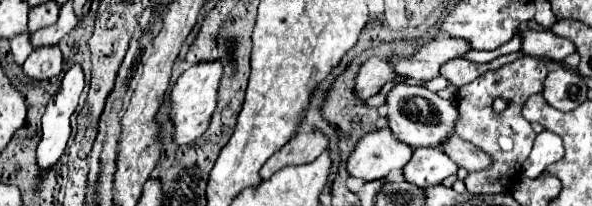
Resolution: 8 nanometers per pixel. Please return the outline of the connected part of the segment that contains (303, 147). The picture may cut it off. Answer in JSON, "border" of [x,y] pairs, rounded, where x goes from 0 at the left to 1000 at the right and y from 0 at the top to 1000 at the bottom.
{"border":[[[512,626],[505,636],[485,704],[478,704],[468,743],[461,743],[451,791],[441,811],[441,869],[454,869],[465,830],[488,801],[512,801],[532,782],[552,714],[552,665],[539,636]]]}

